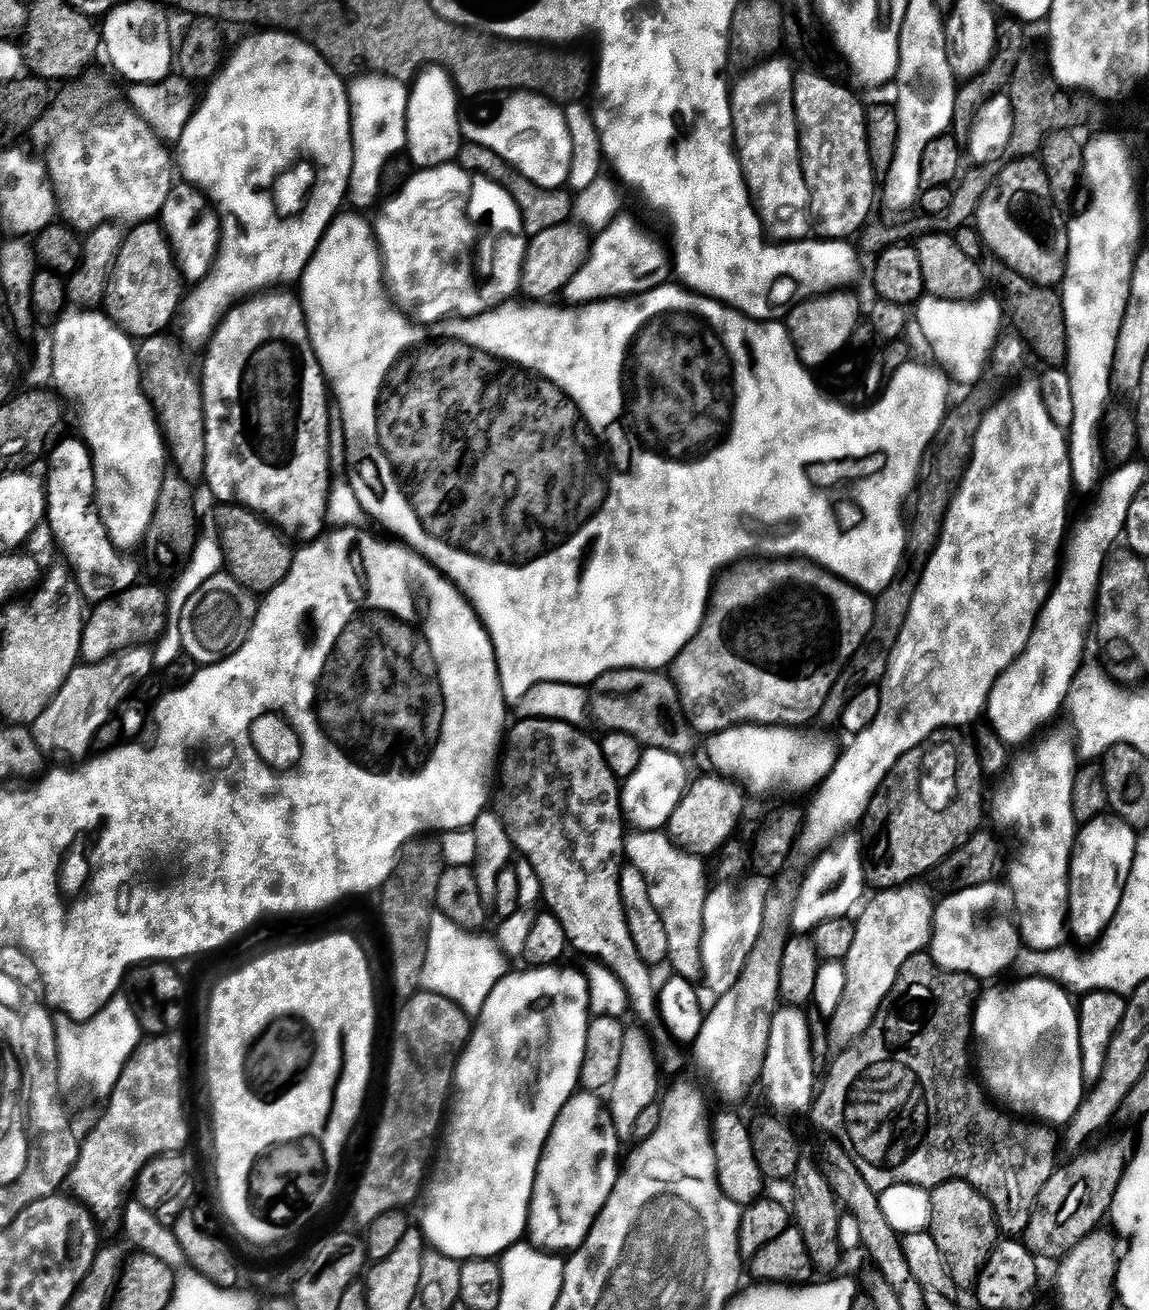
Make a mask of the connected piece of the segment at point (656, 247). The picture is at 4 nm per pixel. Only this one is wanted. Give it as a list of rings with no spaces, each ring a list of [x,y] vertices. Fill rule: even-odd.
[[[625,214],[616,216],[614,220],[599,233],[600,236],[591,245],[587,255],[586,266],[580,268],[578,278],[569,281],[566,292],[572,296],[580,296],[583,292],[588,292],[587,299],[592,302],[599,302],[609,298],[632,298],[643,293],[644,288],[651,280],[656,280],[664,272],[664,267],[669,267],[670,256],[664,253],[664,248],[648,232],[640,229],[640,224],[636,220],[631,220]]]

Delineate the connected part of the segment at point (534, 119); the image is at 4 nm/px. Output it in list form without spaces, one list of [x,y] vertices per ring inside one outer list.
[[[516,90],[489,124],[467,129],[467,139],[498,154],[510,167],[522,173],[539,188],[560,190],[569,183],[572,166],[572,144],[565,109],[549,97],[527,90]]]

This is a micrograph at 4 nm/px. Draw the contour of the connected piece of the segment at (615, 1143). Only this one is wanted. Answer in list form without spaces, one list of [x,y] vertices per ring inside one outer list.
[[[589,1095],[588,1100],[588,1136],[580,1136],[584,1128],[580,1124],[553,1123],[552,1136],[544,1148],[540,1165],[536,1171],[536,1185],[532,1191],[532,1205],[528,1208],[528,1231],[530,1244],[551,1254],[568,1254],[577,1248],[583,1248],[584,1239],[596,1221],[596,1213],[604,1209],[604,1203],[610,1198],[616,1180],[622,1168],[616,1159],[620,1156],[622,1137],[616,1132],[615,1123],[609,1109],[602,1103],[600,1096]]]

